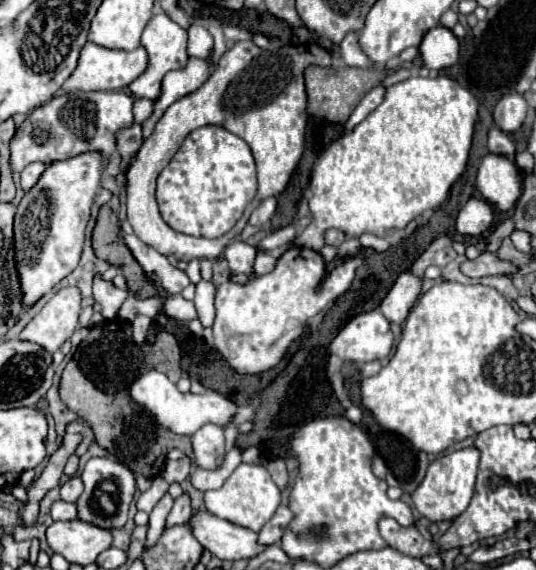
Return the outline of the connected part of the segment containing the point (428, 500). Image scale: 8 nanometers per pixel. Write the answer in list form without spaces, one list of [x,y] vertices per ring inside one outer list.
[[[471,446],[471,448],[463,448],[463,450],[457,450],[457,452],[445,454],[441,458],[437,458],[435,462],[431,462],[425,480],[413,492],[415,508],[425,518],[429,518],[433,522],[457,518],[469,506],[469,500],[473,496],[475,476],[477,476],[477,470],[479,470],[479,458],[481,458],[479,450],[475,446]]]

